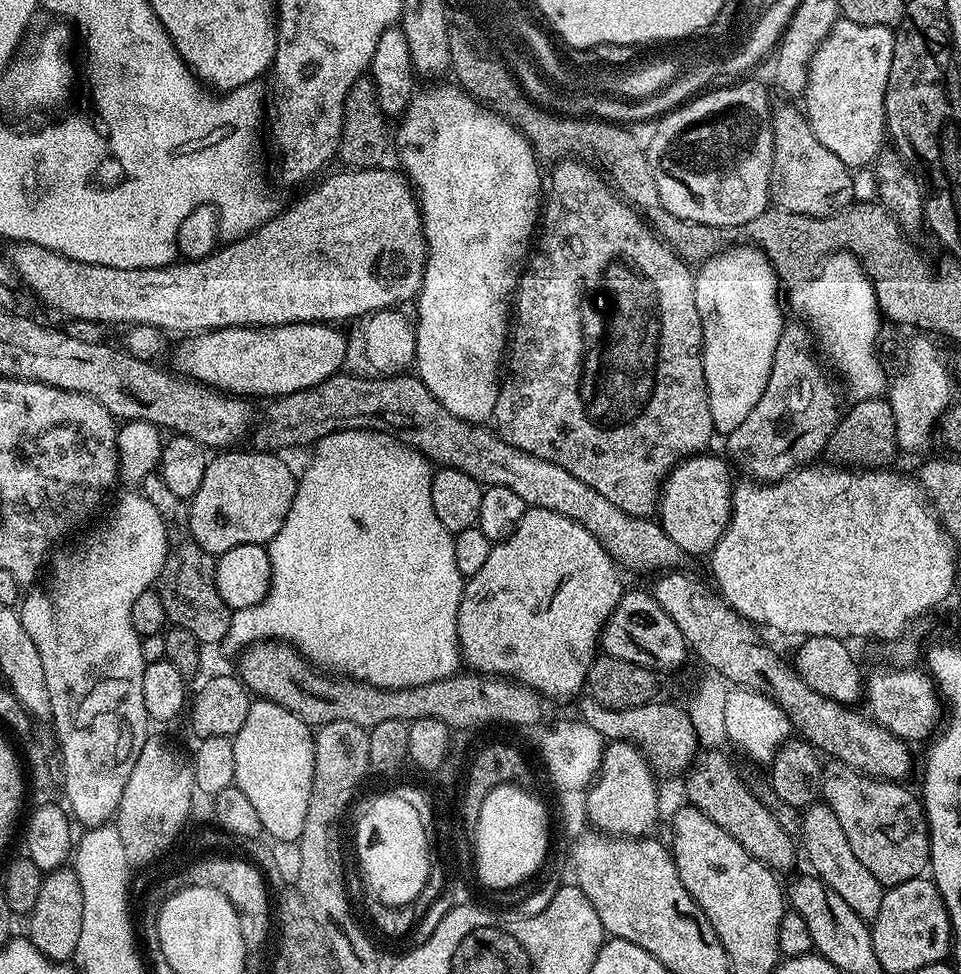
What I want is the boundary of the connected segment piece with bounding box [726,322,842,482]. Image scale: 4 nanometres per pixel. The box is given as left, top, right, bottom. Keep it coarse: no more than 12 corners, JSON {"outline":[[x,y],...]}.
{"outline":[[785,323],[758,406],[726,437],[757,482],[825,451],[842,415],[813,333]]}

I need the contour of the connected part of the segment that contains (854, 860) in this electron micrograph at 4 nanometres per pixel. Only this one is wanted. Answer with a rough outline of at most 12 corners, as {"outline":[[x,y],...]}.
{"outline":[[834,810],[802,812],[811,871],[865,922],[884,885],[858,862]]}

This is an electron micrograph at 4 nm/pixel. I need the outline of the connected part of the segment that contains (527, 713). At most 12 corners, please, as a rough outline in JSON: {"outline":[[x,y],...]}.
{"outline":[[293,644],[243,649],[253,697],[309,726],[532,724],[541,693],[464,670],[413,688],[329,674]]}

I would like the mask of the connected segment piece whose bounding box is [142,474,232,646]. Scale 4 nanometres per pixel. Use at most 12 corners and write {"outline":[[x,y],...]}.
{"outline":[[158,474],[142,494],[168,527],[158,581],[168,624],[219,645],[232,612],[188,504]]}

